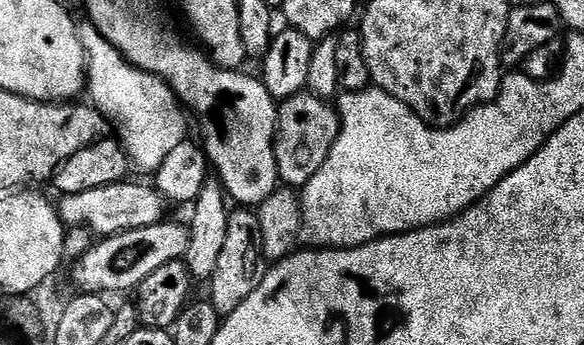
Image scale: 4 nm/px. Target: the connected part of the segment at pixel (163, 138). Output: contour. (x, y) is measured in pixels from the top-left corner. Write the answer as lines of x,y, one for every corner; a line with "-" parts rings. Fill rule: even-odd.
89,22
78,24
80,46
84,46
86,55
86,92
89,103
97,108
102,116
106,117
111,125
118,127
117,139
130,157
131,165
147,174
158,171
160,162
168,158
168,154
180,146
188,138
186,132
187,113
172,89
165,84
156,74
133,68
96,30
96,26

